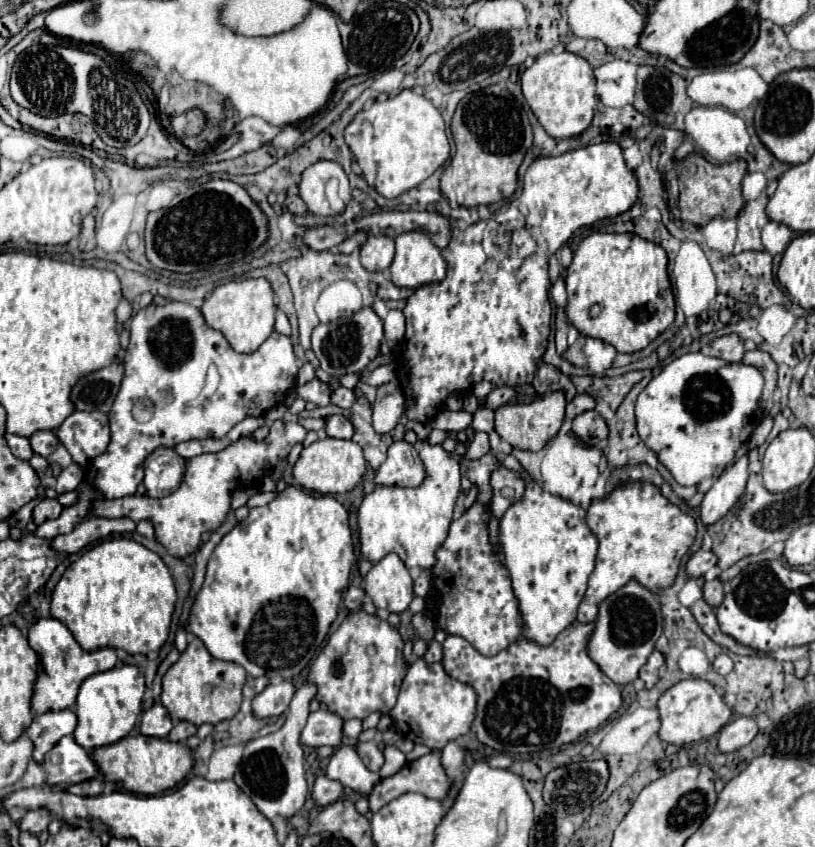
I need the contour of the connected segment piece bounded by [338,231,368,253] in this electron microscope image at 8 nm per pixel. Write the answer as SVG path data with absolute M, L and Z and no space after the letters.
M360 231L360 233L354 233L354 235L348 237L344 243L338 245L338 251L340 251L340 253L352 253L354 249L358 249L358 247L366 241L366 237L368 237L368 235L362 233L362 231Z

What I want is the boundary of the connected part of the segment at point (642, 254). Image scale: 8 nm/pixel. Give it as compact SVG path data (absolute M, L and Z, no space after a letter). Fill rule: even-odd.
M628 233L588 235L574 251L574 259L566 269L566 293L568 293L566 315L570 323L582 335L602 339L608 345L612 345L618 353L634 353L644 349L674 323L676 315L676 299L668 277L668 255L664 255L662 247L656 247L656 243L648 243L638 235Z

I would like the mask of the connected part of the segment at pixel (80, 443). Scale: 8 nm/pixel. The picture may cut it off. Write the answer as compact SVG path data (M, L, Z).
M74 411L56 431L72 461L88 465L96 455L104 453L110 441L108 415L102 411Z

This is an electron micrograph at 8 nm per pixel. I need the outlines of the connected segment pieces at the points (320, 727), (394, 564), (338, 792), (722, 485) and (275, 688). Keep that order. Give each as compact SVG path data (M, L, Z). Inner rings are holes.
M316 711L310 713L306 727L302 729L302 745L308 747L322 747L322 745L332 745L338 747L342 741L342 719L334 715L332 711Z
M388 553L384 559L374 563L364 581L364 591L378 609L402 613L414 599L412 577L396 553Z
M326 775L316 777L314 789L312 789L312 797L318 805L330 805L334 801L338 801L344 795L344 785L336 783L334 779L328 779Z
M742 455L734 465L730 465L704 495L700 505L700 519L704 525L716 523L724 517L738 497L744 493L748 481L748 457Z
M276 681L270 683L262 693L258 693L252 701L254 715L264 719L264 717L278 717L282 715L294 695L294 685L292 681Z

